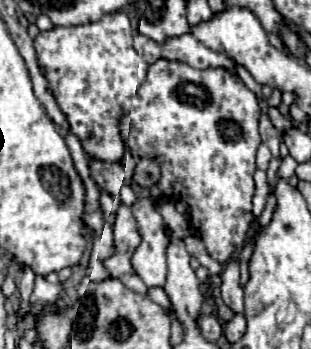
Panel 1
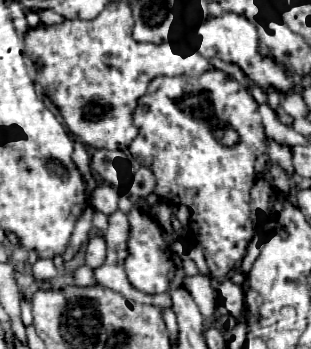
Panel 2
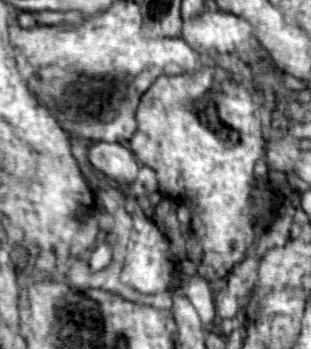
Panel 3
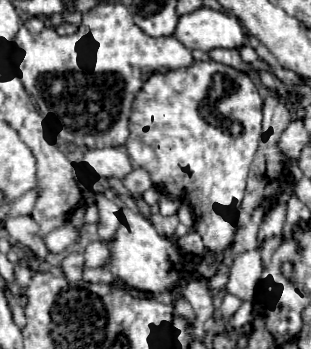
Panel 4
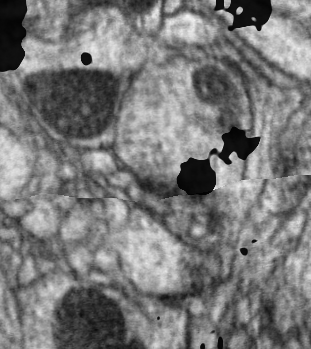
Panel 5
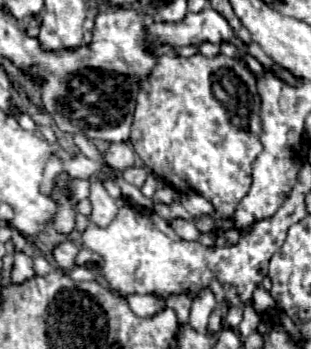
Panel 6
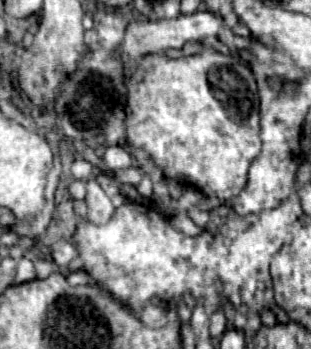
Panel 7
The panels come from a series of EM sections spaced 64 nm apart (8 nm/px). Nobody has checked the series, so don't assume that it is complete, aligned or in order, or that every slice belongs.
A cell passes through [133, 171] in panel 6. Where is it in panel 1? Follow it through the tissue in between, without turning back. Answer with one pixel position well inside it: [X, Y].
[148, 174]

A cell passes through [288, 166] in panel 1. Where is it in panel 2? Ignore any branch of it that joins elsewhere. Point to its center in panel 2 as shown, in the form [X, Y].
[279, 154]

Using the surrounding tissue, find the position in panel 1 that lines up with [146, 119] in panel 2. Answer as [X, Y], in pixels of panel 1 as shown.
[148, 110]

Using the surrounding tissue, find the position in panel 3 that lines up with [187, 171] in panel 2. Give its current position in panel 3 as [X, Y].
[190, 173]

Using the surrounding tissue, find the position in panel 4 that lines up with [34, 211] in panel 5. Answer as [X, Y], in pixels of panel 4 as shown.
[20, 216]

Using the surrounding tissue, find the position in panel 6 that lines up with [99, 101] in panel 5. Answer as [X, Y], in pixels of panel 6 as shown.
[119, 97]

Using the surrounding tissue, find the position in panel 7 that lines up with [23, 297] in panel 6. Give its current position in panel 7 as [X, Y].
[21, 299]

